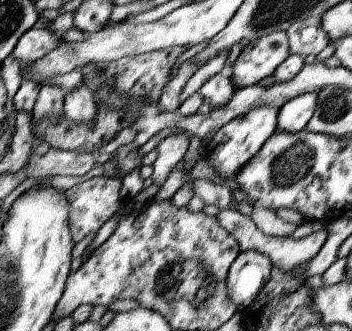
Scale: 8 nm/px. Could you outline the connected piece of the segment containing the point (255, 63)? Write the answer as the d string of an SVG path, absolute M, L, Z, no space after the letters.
M276 31L263 35L253 43L247 43L232 66L232 80L235 89L257 85L262 79L273 74L274 70L290 56L286 31Z

